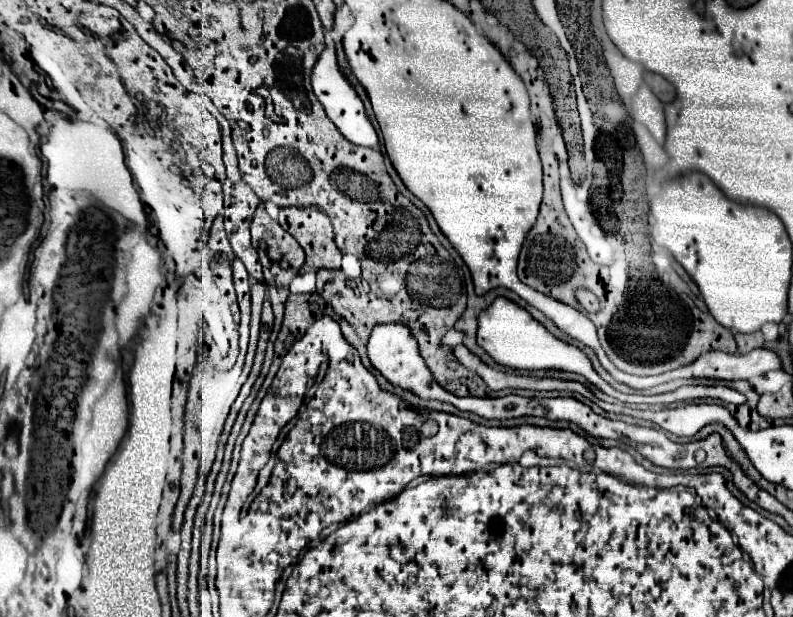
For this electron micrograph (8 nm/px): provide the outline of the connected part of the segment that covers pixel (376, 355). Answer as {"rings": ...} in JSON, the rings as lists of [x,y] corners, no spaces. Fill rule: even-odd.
{"rings":[[[389,323],[389,325],[377,325],[369,337],[367,343],[367,353],[371,359],[371,365],[395,387],[407,389],[411,393],[415,393],[417,397],[429,401],[429,399],[437,399],[437,401],[445,401],[445,403],[453,403],[453,393],[445,391],[435,377],[431,375],[431,371],[427,369],[425,361],[419,355],[417,349],[417,341],[411,337],[409,329],[401,323]]]}

